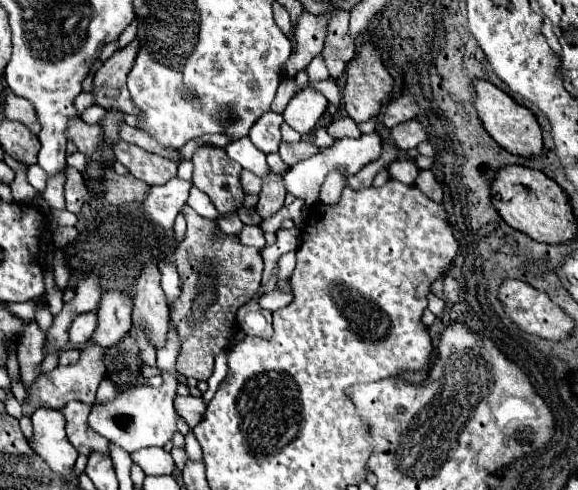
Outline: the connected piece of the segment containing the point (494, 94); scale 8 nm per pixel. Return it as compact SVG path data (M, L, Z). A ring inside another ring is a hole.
M476 80L472 84L472 88L474 88L472 104L478 112L478 118L482 120L484 130L496 140L496 144L500 144L502 148L506 148L508 152L518 154L518 156L536 156L536 154L540 154L540 150L542 150L542 132L540 132L540 126L538 126L538 122L536 122L536 118L532 116L530 110L516 104L508 94L504 94L500 88L496 88L488 80Z

